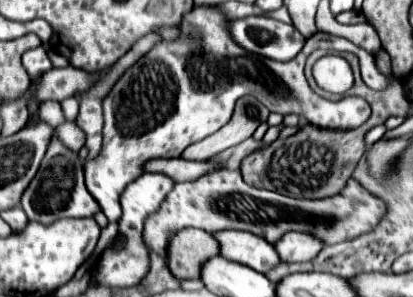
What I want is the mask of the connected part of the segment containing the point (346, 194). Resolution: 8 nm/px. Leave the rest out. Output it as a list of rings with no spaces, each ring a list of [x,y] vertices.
[[[218,170],[192,182],[176,182],[168,196],[162,200],[158,212],[146,218],[144,242],[156,254],[166,258],[166,240],[170,240],[178,228],[194,226],[206,232],[246,230],[262,236],[268,242],[278,240],[278,236],[284,236],[290,230],[314,232],[314,236],[322,236],[326,244],[334,244],[338,240],[348,240],[360,236],[362,232],[370,232],[370,228],[378,224],[378,218],[382,218],[384,212],[384,202],[360,188],[360,184],[354,180],[350,180],[346,188],[338,192],[338,196],[330,196],[326,200],[298,200],[270,190],[252,188],[242,180],[238,170]]]

